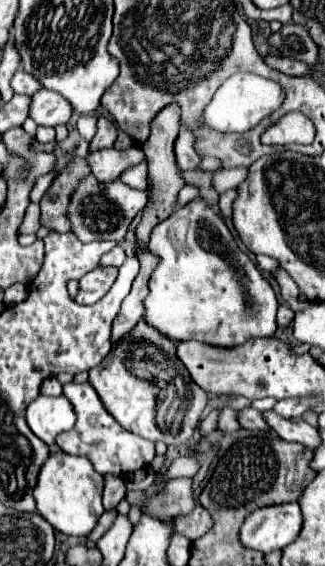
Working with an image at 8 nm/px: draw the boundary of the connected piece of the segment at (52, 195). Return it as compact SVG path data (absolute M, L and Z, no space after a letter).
M73 157L53 179L51 187L45 191L39 207L41 207L41 225L51 231L69 231L69 221L65 217L67 203L71 197L73 187L81 177L89 173L87 163L81 157Z

